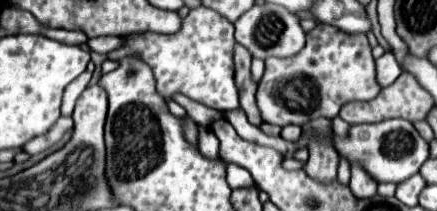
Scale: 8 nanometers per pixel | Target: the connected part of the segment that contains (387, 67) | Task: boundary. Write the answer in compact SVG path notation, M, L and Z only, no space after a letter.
M385 52L379 60L375 60L375 64L377 64L377 82L379 82L381 88L395 82L397 76L403 72L401 66L397 64L393 52Z

